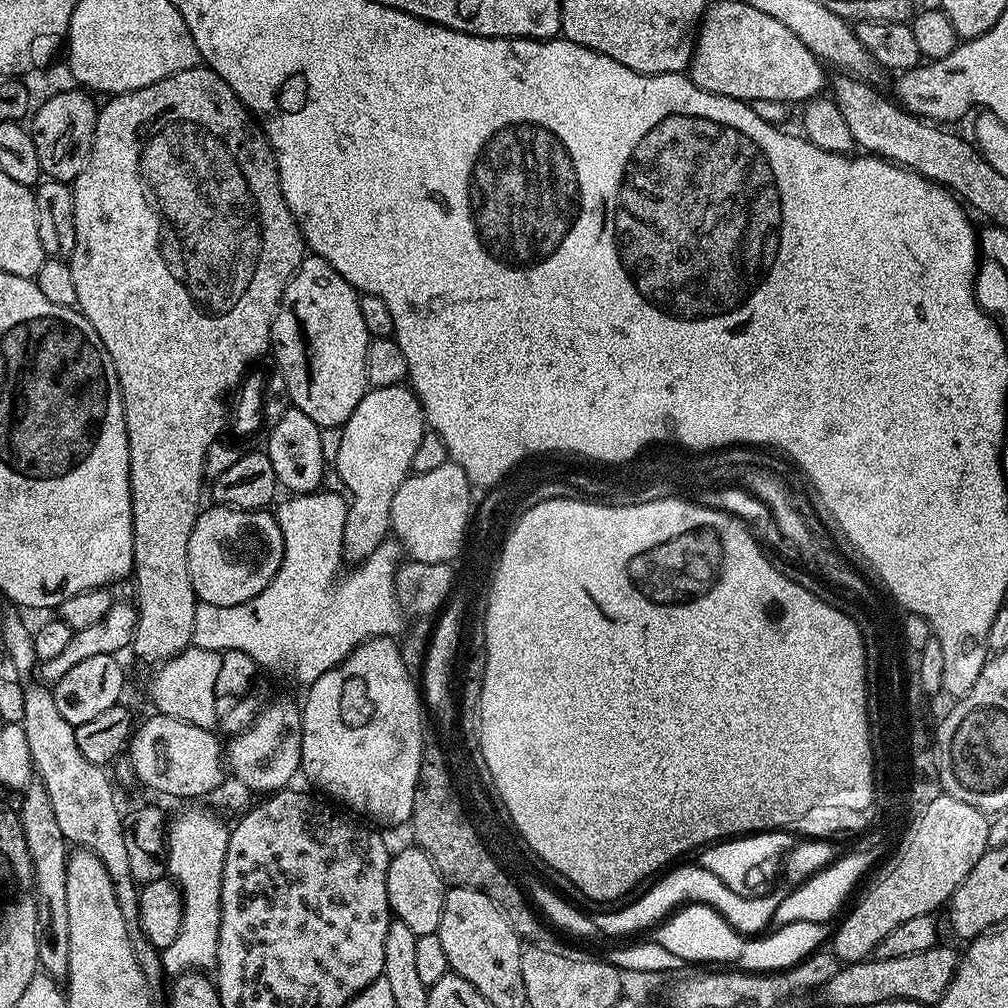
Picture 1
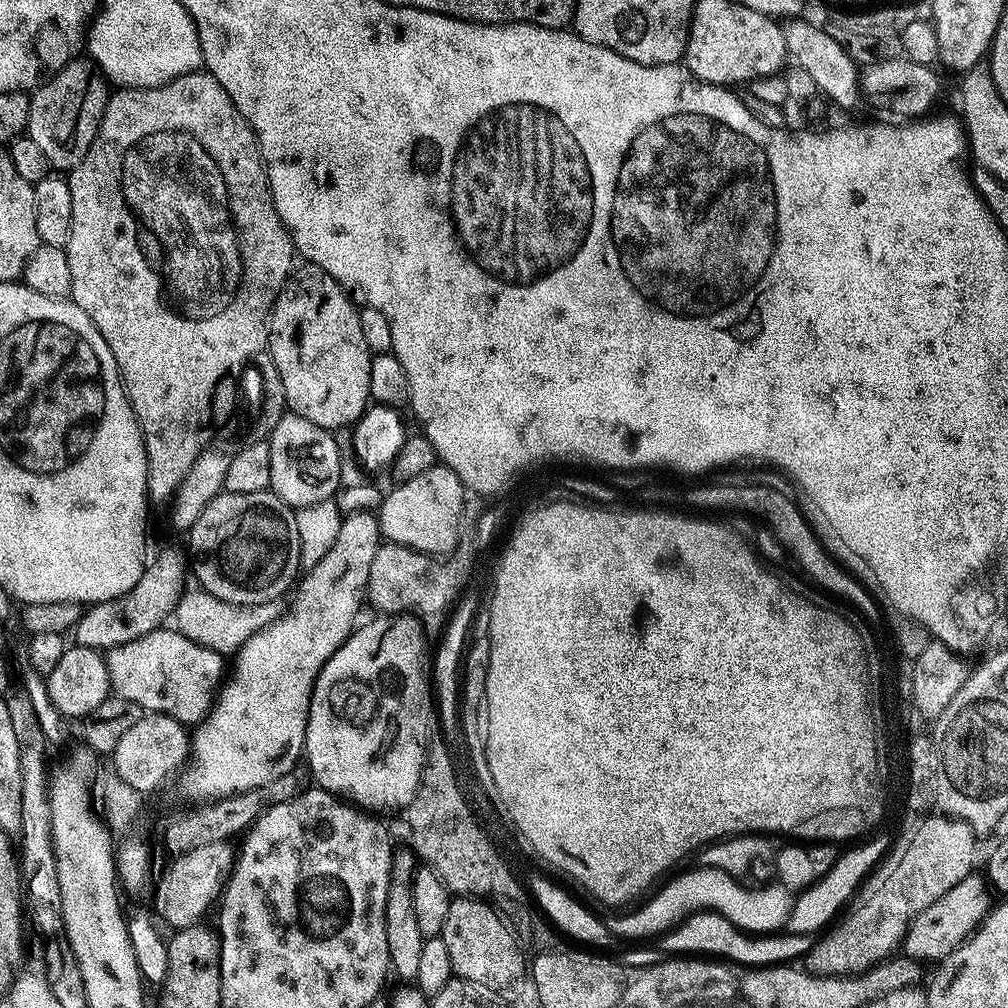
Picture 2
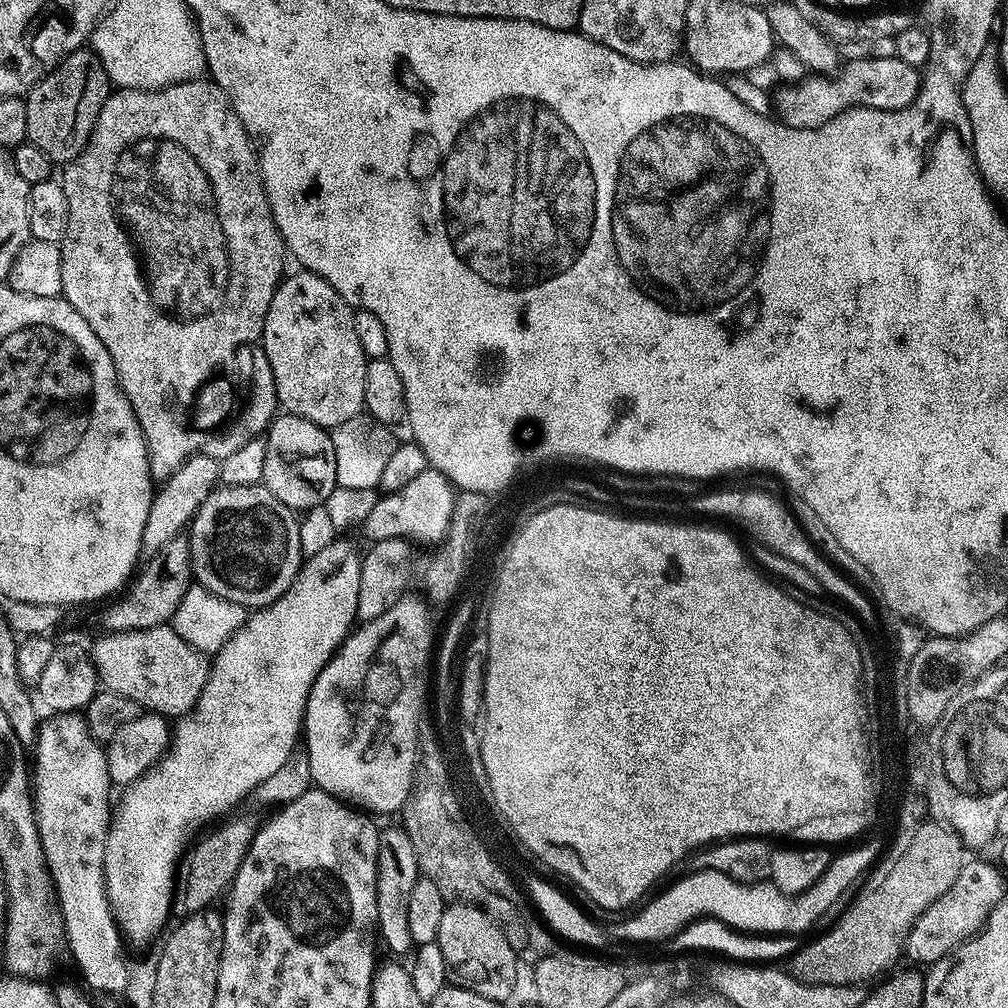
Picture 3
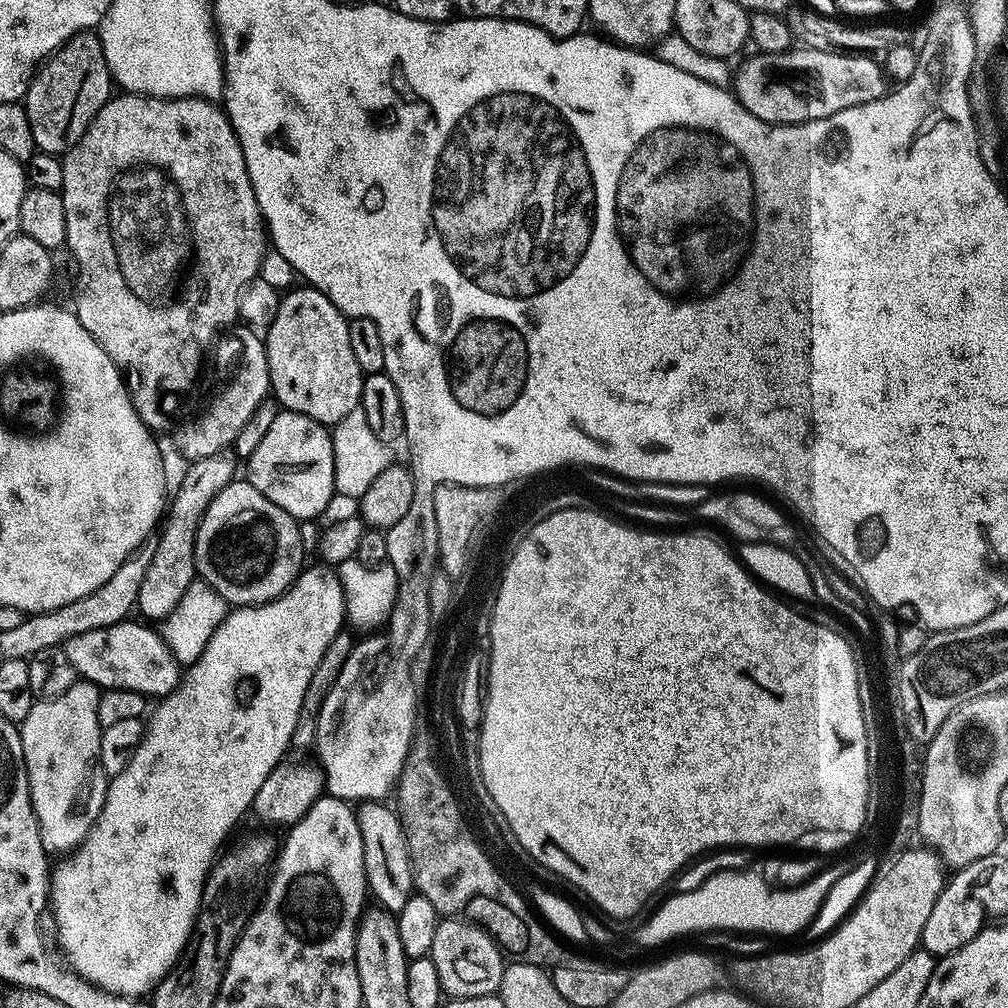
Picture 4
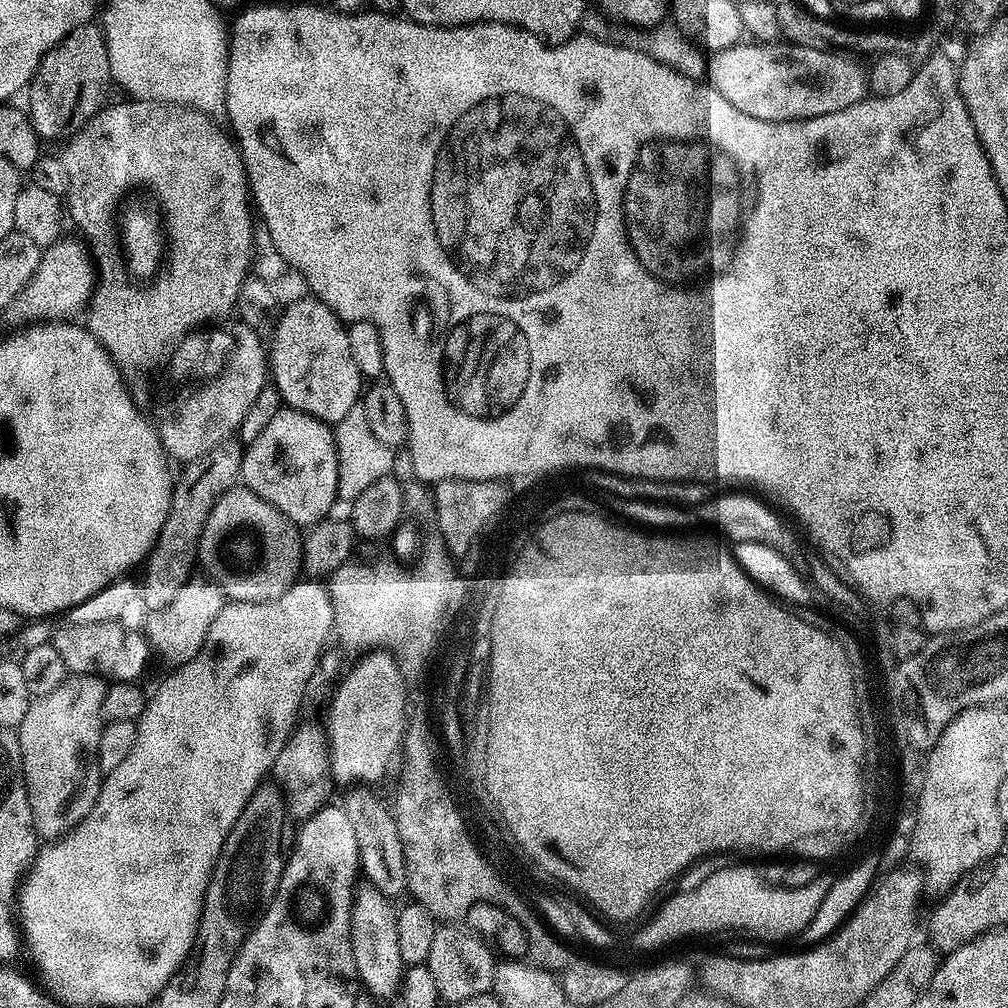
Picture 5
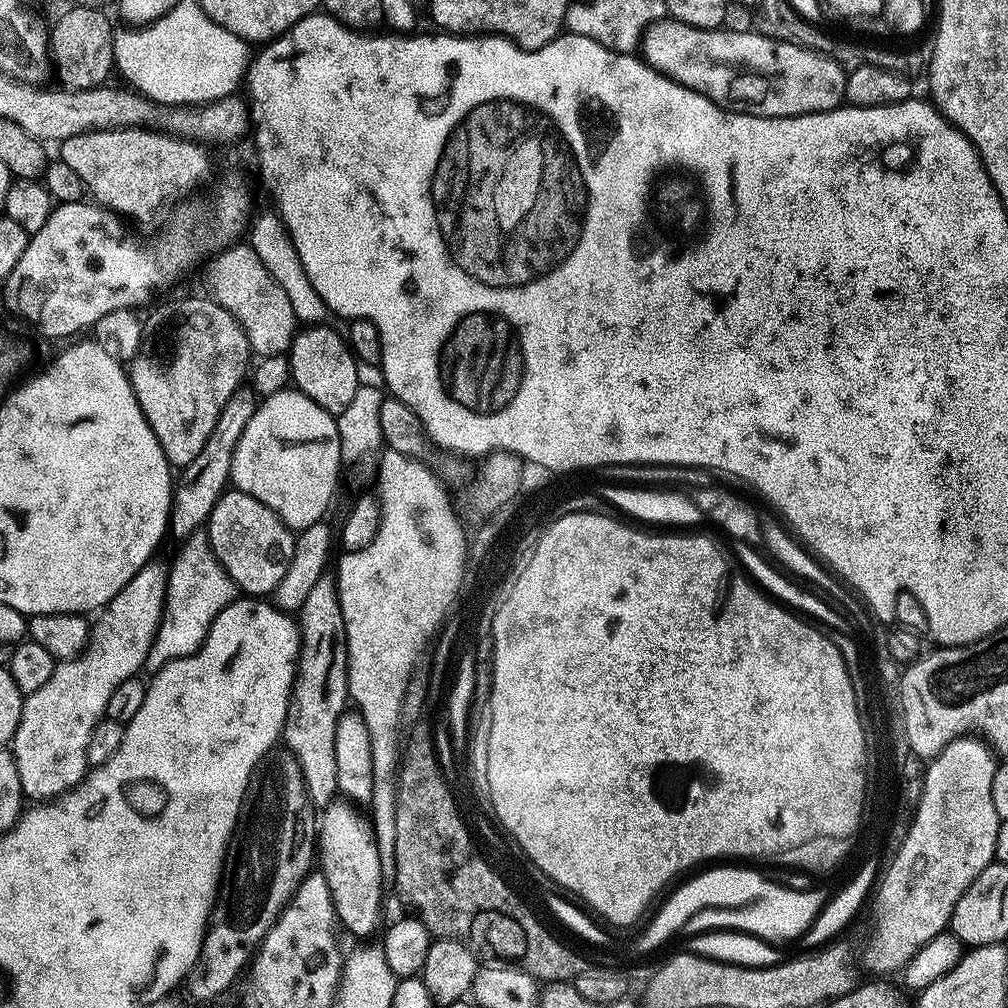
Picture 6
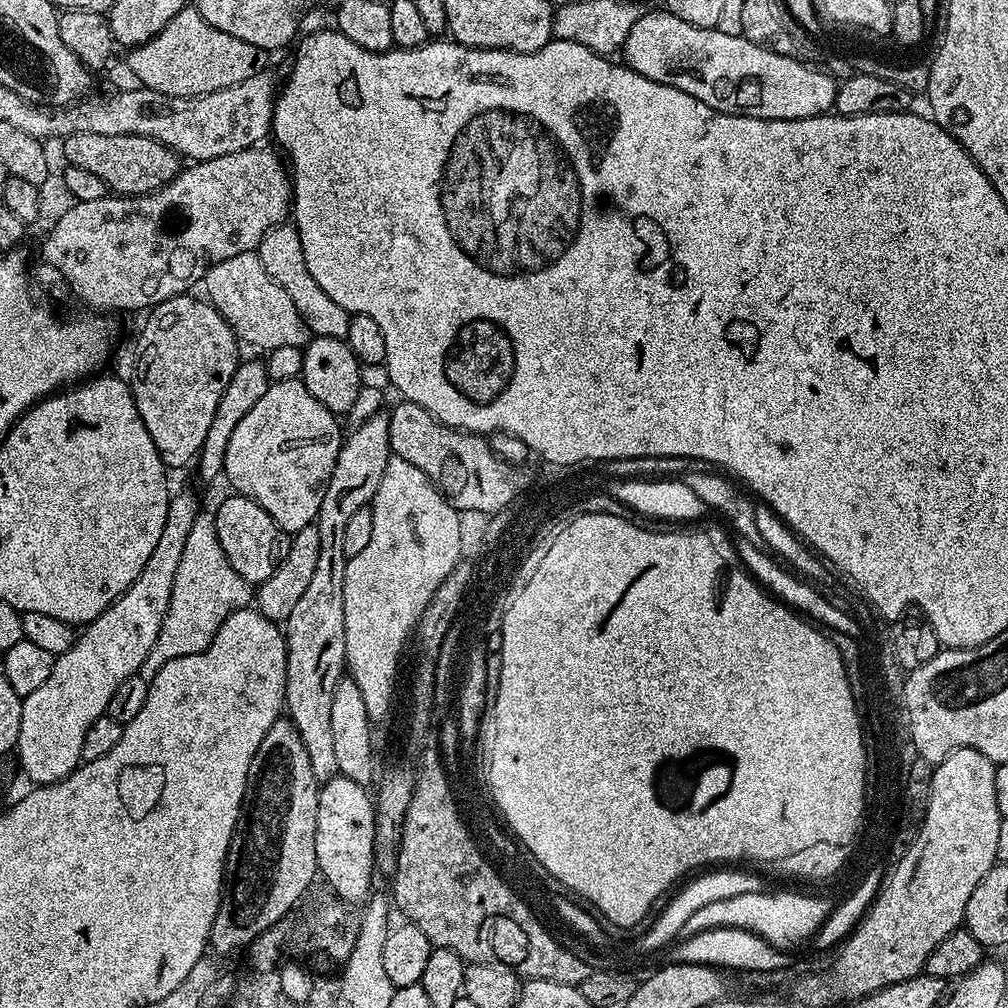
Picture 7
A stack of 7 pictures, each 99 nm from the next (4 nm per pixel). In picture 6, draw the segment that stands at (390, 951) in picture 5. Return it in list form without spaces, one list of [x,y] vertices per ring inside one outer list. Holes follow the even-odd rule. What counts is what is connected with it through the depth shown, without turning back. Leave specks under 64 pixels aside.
[[[344,802],[323,809],[318,824],[318,858],[324,862],[322,871],[330,886],[339,927],[352,936],[372,936],[381,931],[380,915],[384,912],[386,886],[382,882],[382,866],[378,866],[373,833],[352,809],[347,808],[350,807],[347,803],[340,803]]]

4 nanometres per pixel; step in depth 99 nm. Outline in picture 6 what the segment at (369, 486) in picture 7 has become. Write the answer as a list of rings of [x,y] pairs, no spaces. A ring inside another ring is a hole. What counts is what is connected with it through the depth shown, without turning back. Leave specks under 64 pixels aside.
[[[325,574],[311,587],[305,604],[298,611],[300,625],[300,663],[292,701],[286,714],[282,744],[296,759],[304,779],[308,799],[323,810],[338,796],[338,765],[334,758],[334,734],[346,711],[348,698],[348,643],[342,606],[331,575]]]

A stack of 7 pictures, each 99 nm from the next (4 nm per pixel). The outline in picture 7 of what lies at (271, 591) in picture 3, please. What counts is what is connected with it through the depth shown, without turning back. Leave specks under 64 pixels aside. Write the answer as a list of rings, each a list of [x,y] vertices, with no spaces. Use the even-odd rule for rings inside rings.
[[[228,494],[228,497],[214,508],[216,517],[216,529],[218,530],[218,542],[222,542],[222,550],[226,550],[226,558],[230,558],[230,566],[242,574],[242,578],[250,585],[260,585],[278,570],[280,564],[288,557],[292,541],[289,533],[283,532],[250,498],[239,494]]]

